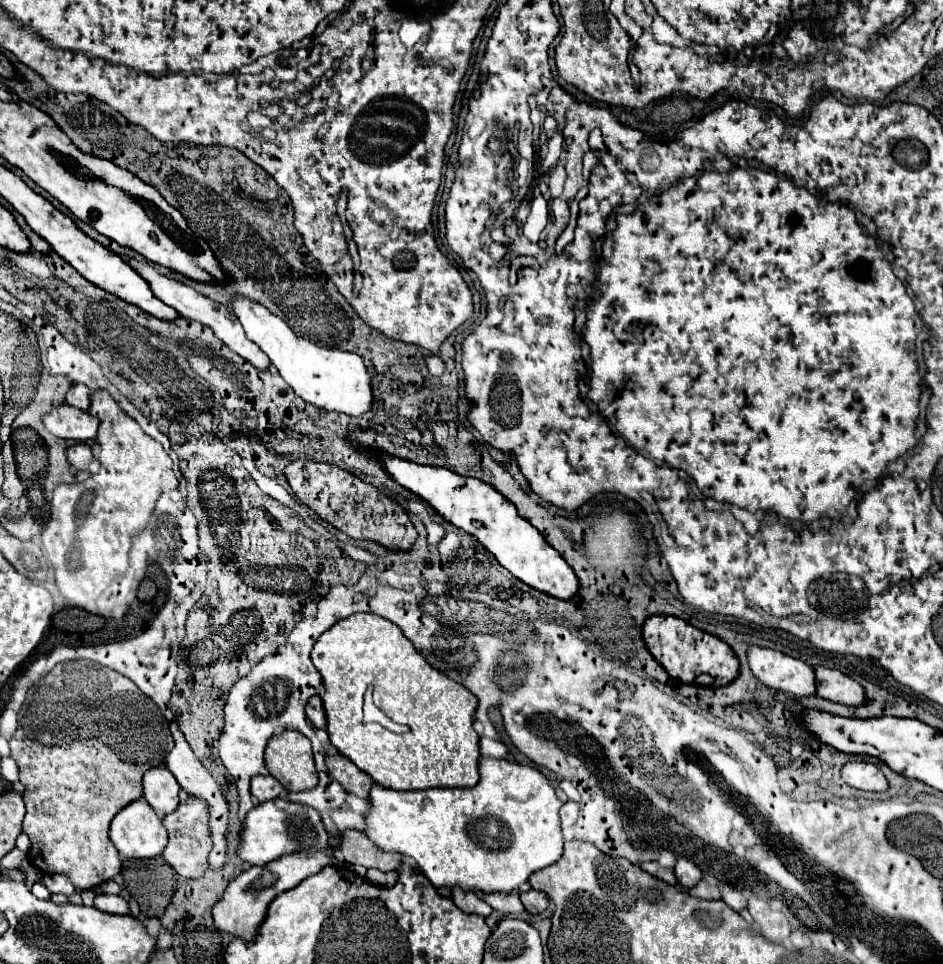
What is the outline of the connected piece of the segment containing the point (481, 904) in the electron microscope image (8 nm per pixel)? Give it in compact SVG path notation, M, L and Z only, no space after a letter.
M452 890L452 900L466 914L478 914L484 918L492 914L492 908L484 900L480 900L476 894L464 894L462 890Z

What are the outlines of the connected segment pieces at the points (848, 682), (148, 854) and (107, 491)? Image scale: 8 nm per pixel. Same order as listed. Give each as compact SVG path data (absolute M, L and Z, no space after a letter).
M814 666L814 676L816 676L816 696L820 698L846 706L860 706L866 700L862 686L854 682L850 676L842 674L840 670Z
M140 798L114 816L110 840L126 858L156 858L168 844L168 832L162 818L144 798Z
M94 392L92 394L92 406L90 410L94 416L100 418L100 428L98 428L98 444L100 444L100 470L98 474L90 476L84 482L74 482L74 484L60 484L54 490L54 498L50 502L50 520L46 530L42 532L42 542L40 548L46 552L46 558L50 560L54 574L56 574L56 584L60 588L60 594L70 602L70 604L86 604L88 598L92 602L110 586L110 582L118 574L126 574L128 562L130 562L130 548L132 548L132 538L142 534L154 514L158 498L166 490L176 490L178 488L178 478L174 476L172 470L172 460L166 454L166 450L152 440L144 430L138 426L136 420L126 416L118 404L112 400L108 392Z

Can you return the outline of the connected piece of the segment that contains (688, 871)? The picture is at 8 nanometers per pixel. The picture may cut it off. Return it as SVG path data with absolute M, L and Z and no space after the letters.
M680 858L680 860L676 862L674 874L676 874L676 878L678 878L678 884L680 884L682 888L686 888L686 890L694 888L694 886L702 880L702 870L700 870L694 862L690 862L690 860L686 860L686 858Z

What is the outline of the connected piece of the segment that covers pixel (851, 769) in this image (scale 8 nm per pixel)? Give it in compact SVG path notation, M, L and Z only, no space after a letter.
M852 760L842 766L842 780L858 790L872 790L872 792L882 792L888 788L888 782L884 774L878 770L876 764L862 762L862 760Z

